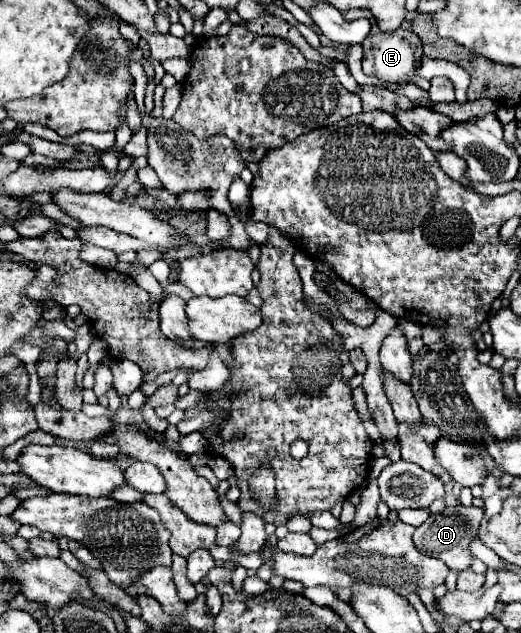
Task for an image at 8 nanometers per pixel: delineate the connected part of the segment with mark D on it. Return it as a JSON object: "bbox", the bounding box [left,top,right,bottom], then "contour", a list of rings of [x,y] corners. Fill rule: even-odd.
{"bbox":[414,505,482,571],"contour":[[[450,505],[444,511],[430,515],[416,531],[414,531],[414,545],[420,553],[426,557],[436,557],[442,559],[450,569],[454,571],[464,571],[470,567],[472,553],[468,549],[468,541],[476,537],[478,525],[482,519],[482,509],[480,507],[464,507],[464,505]]]}

